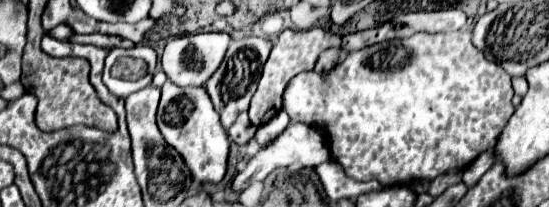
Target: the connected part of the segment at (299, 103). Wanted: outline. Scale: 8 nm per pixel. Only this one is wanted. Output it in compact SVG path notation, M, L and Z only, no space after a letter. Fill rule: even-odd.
M455 31L455 33L415 33L409 39L393 39L385 43L377 43L371 47L365 47L361 51L351 51L347 59L327 73L317 73L317 71L305 71L301 75L295 75L285 93L283 93L283 111L287 111L291 121L301 121L307 125L323 125L323 135L329 143L331 157L343 167L343 171L357 181L369 181L377 179L381 183L407 183L409 179L435 179L437 175L447 173L453 167L467 167L477 155L483 151L493 149L497 135L503 131L507 121L513 115L513 87L511 87L511 77L495 63L487 61L485 55L473 45L471 41L471 31ZM469 49L469 55L463 59L447 59L447 57L457 57L457 51Z

